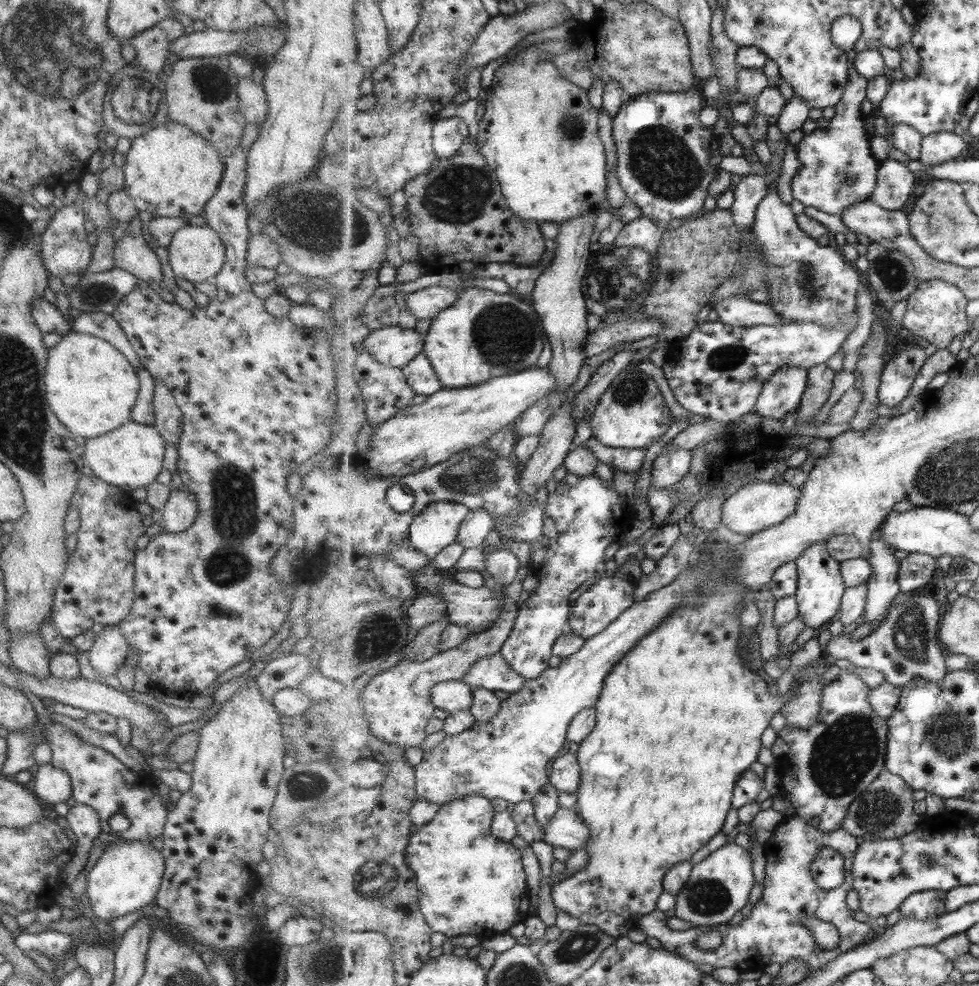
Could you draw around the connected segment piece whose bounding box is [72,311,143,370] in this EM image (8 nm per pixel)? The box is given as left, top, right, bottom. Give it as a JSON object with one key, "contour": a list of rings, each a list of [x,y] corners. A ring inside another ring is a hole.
{"contour":[[[102,311],[84,312],[74,319],[72,328],[76,332],[107,340],[114,348],[124,353],[124,356],[136,370],[143,366],[132,343],[130,343],[124,330],[120,328],[120,324],[116,322],[111,313]]]}

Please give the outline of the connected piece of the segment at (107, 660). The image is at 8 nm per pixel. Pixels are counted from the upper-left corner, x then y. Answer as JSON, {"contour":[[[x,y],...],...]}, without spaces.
{"contour":[[[117,624],[105,625],[100,634],[95,637],[95,643],[88,651],[92,668],[100,676],[114,676],[120,666],[127,660],[129,644]]]}

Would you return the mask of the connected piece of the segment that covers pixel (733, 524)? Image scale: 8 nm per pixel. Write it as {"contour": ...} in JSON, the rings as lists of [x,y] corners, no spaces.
{"contour":[[[758,481],[742,487],[732,495],[724,506],[723,523],[739,535],[752,536],[764,530],[774,528],[791,519],[798,510],[803,486],[792,486],[790,482]]]}

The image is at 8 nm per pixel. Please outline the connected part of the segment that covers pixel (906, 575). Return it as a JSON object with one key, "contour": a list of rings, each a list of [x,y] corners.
{"contour":[[[909,553],[902,560],[899,574],[902,593],[915,595],[925,592],[925,587],[934,580],[938,567],[940,569],[938,560],[929,554]]]}

